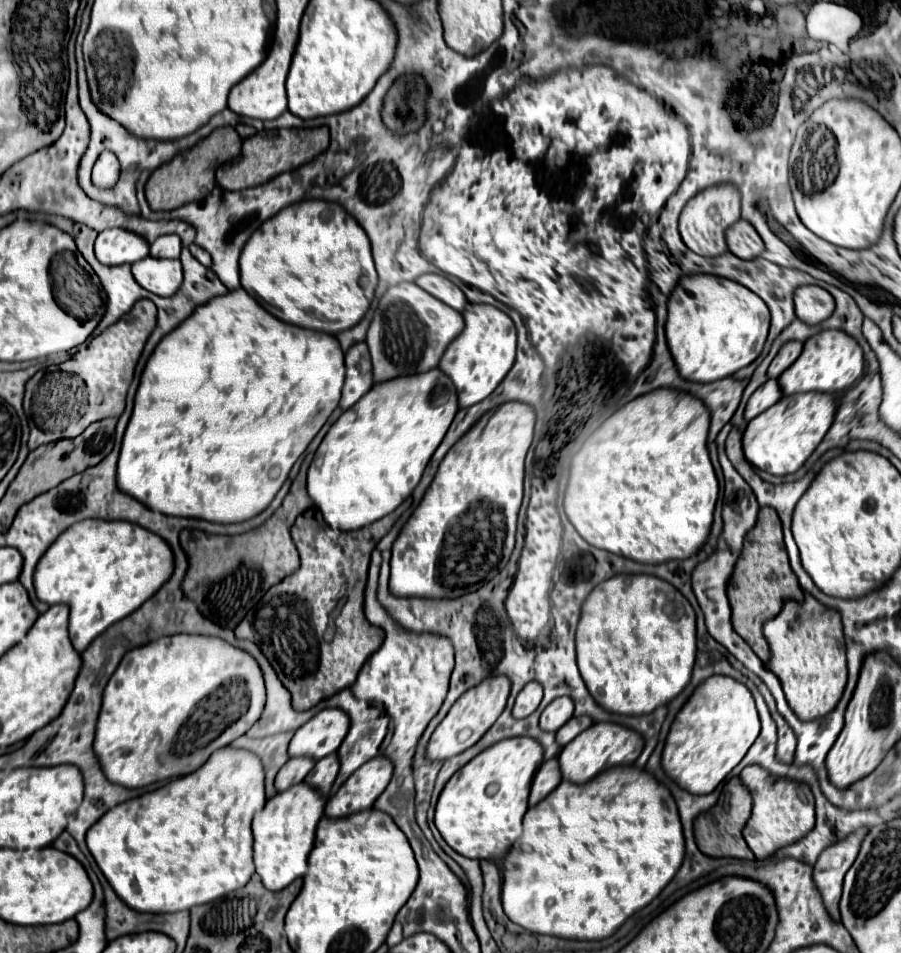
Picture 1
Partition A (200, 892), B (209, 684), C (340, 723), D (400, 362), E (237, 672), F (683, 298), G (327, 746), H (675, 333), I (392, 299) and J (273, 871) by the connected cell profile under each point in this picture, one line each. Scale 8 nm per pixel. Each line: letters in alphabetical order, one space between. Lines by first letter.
A
B E
C G
D I
F H
J

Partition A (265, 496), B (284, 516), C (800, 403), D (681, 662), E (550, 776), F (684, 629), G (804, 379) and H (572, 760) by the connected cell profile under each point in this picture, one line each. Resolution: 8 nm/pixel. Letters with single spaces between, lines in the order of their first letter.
A
B
C
D F
E
G
H

